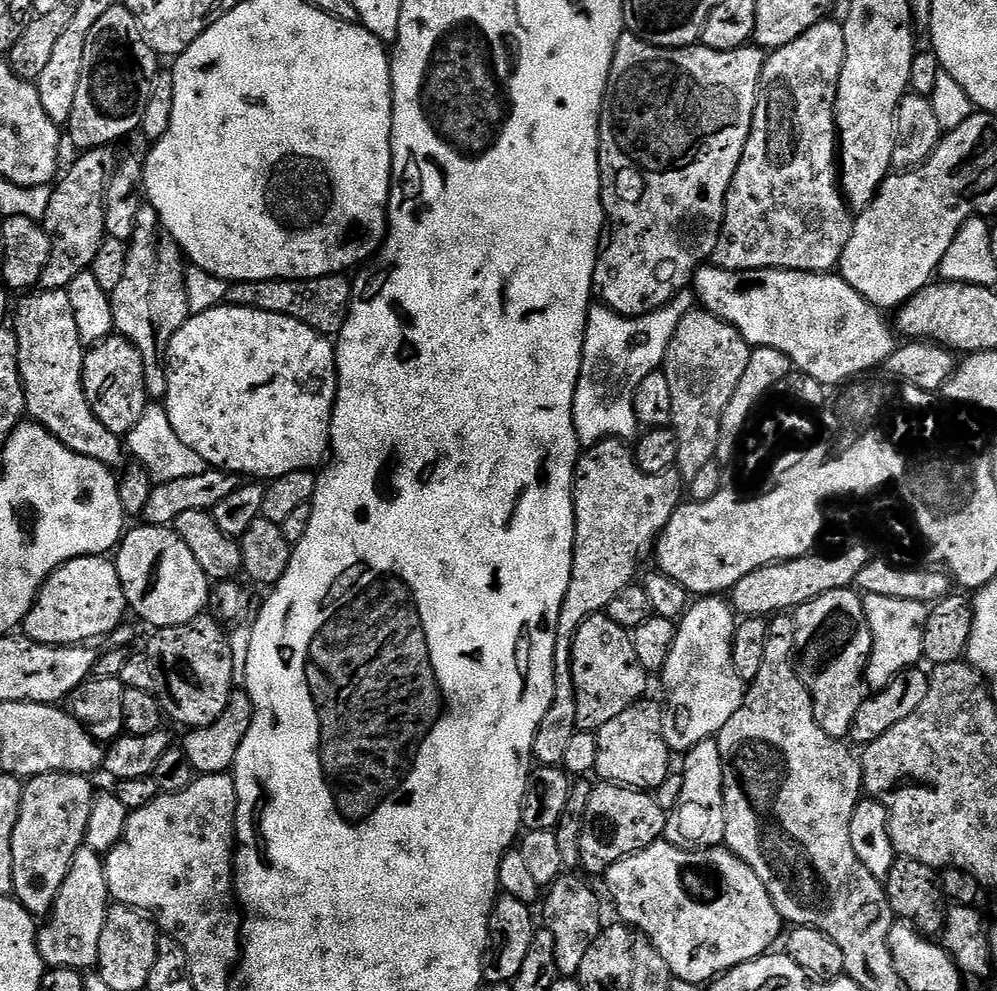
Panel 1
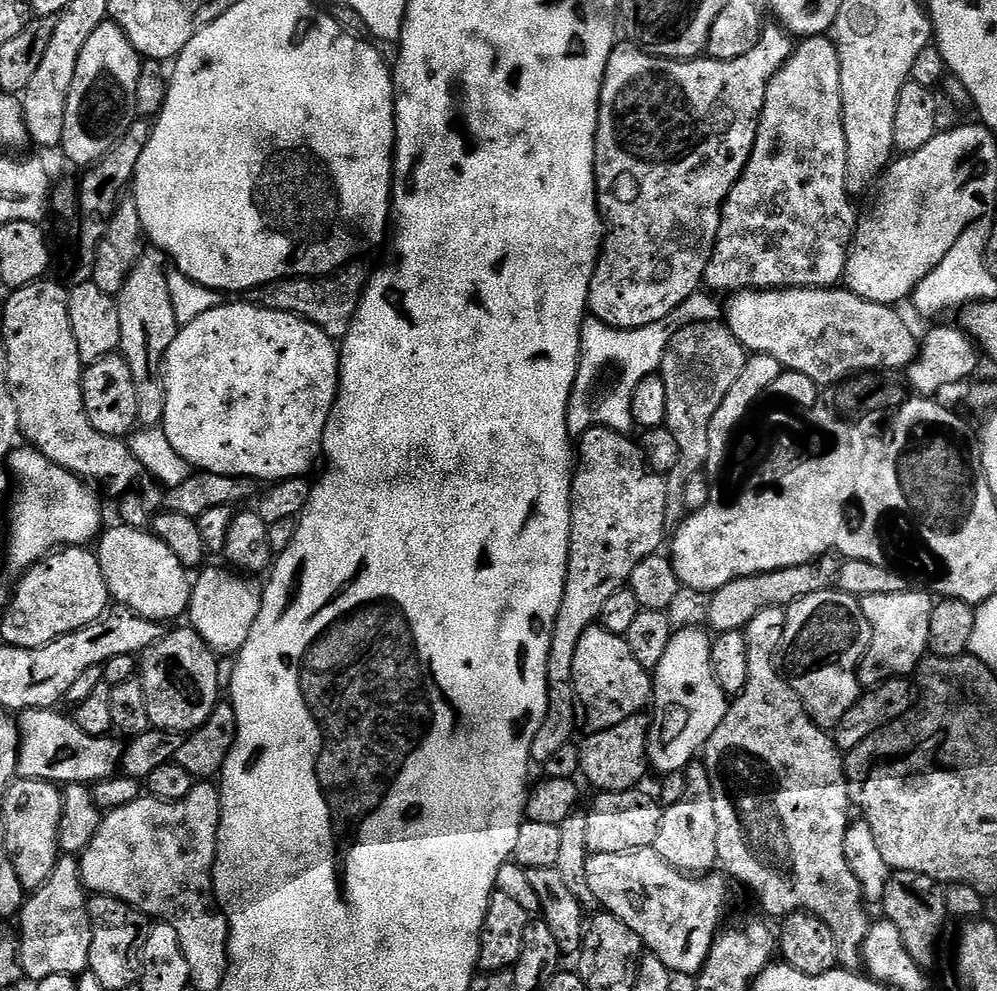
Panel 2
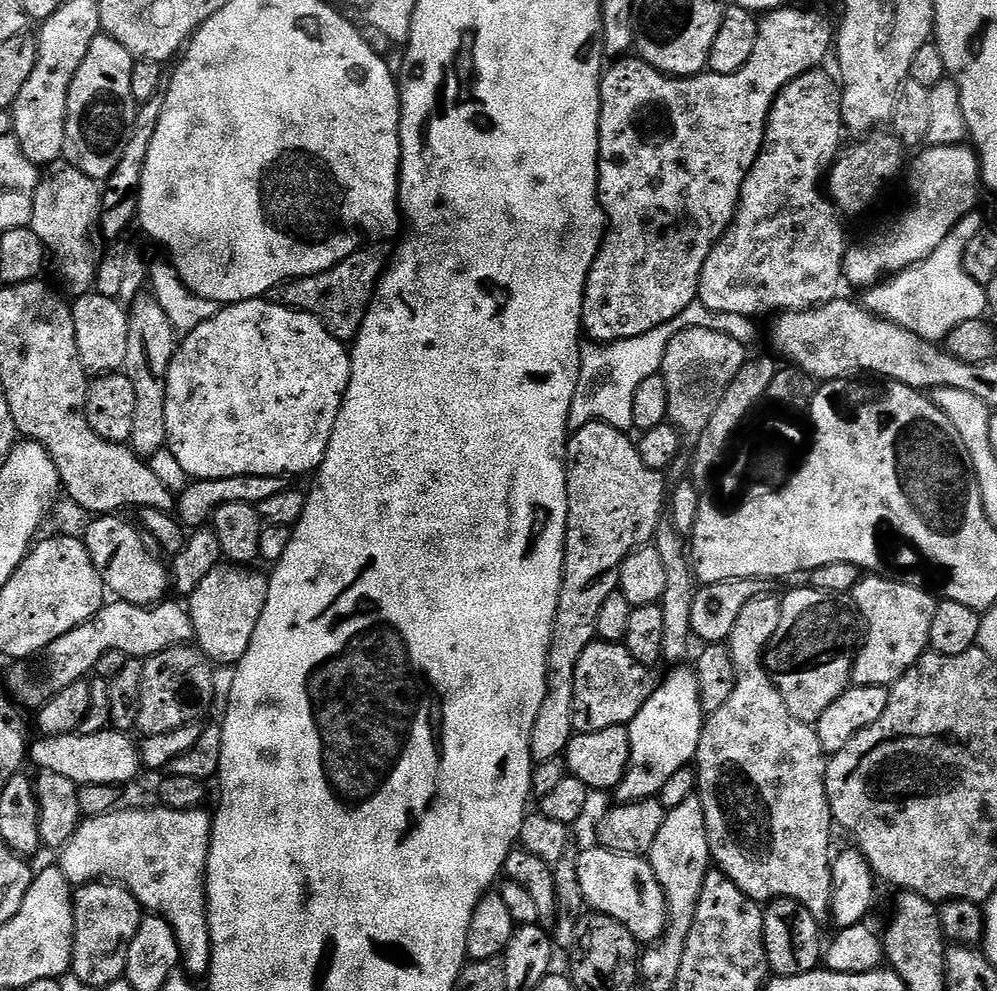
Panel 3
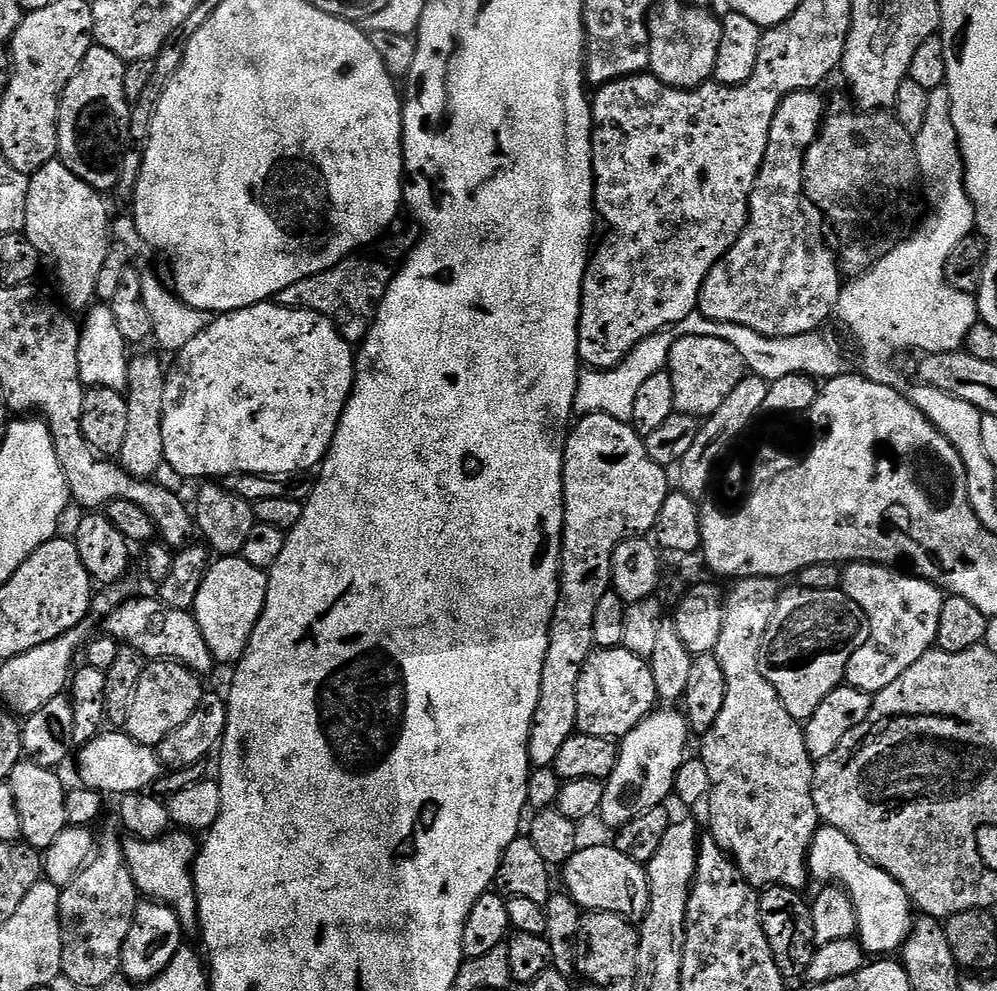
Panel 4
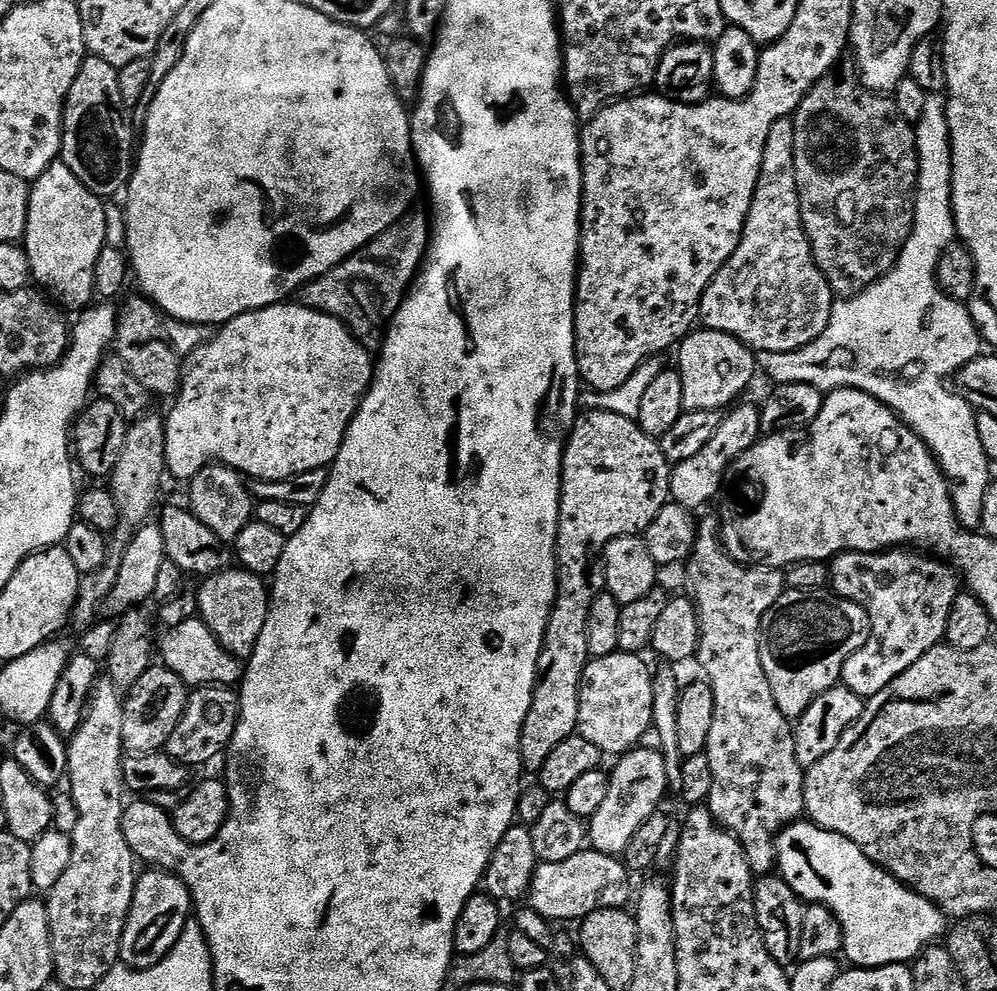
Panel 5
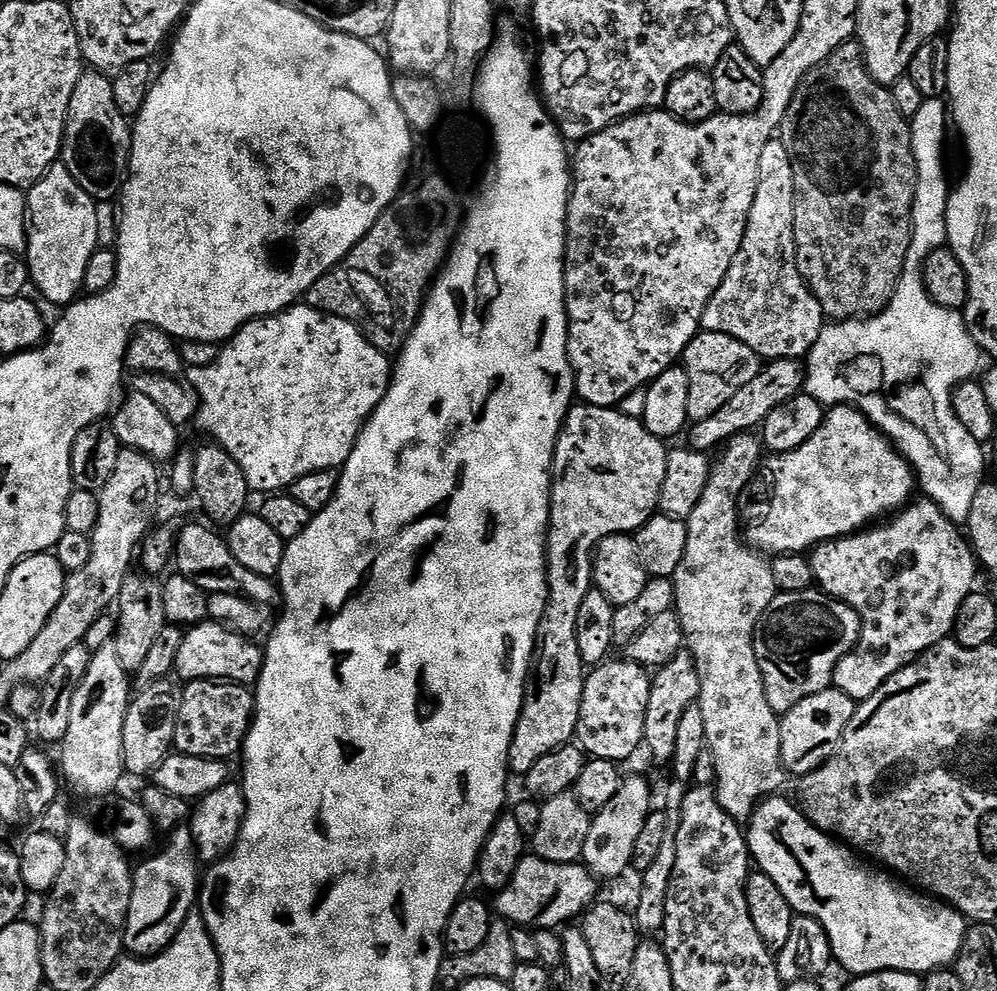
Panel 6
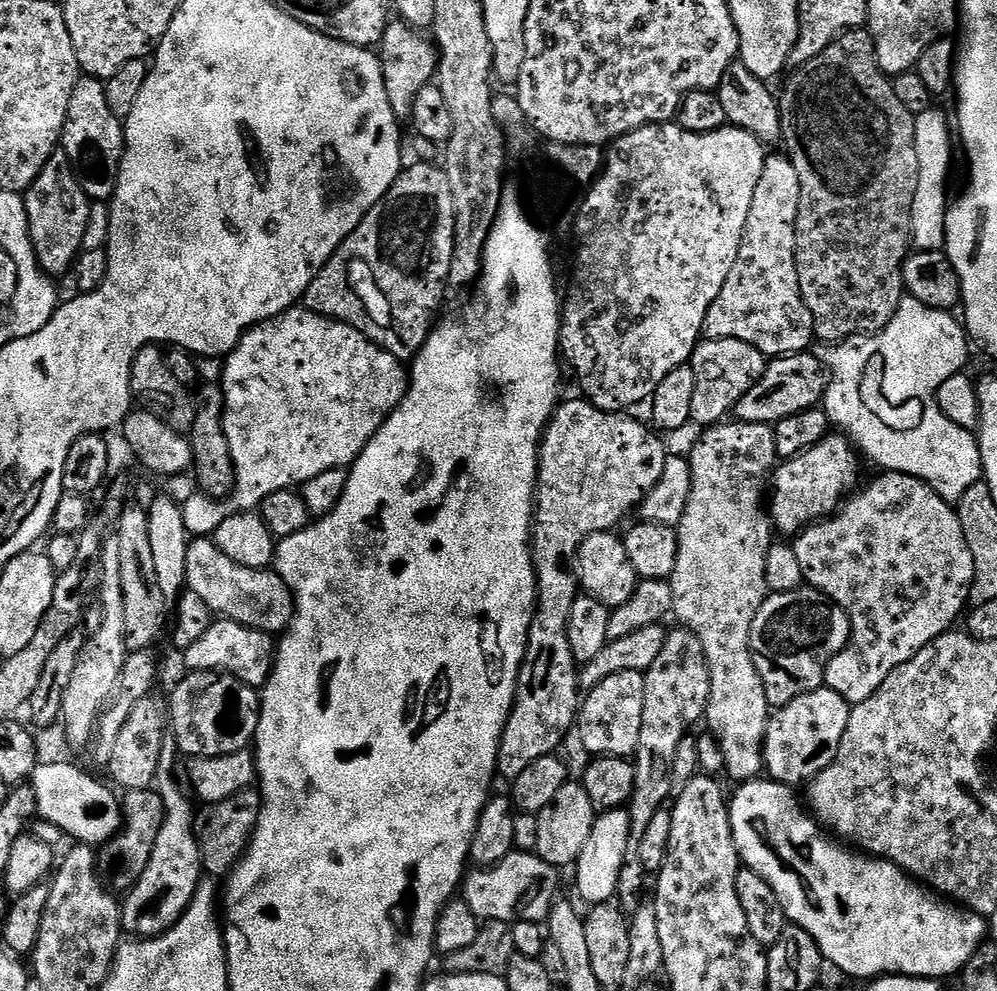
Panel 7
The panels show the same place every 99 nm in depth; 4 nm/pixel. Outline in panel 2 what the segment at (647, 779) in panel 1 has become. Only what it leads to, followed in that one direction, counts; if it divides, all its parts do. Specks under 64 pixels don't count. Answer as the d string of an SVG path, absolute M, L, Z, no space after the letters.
M643 715L631 716L626 718L626 722L618 722L610 730L593 732L587 738L588 741L580 748L580 771L583 779L588 779L590 783L600 792L627 792L635 789L636 784L647 772L650 772L648 762L648 730L650 724Z

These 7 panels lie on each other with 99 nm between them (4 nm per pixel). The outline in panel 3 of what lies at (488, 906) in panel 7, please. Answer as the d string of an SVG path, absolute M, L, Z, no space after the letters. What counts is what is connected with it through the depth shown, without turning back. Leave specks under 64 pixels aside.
M593 846L577 855L576 869L584 903L591 911L622 922L622 926L626 926L630 934L634 934L634 938L644 946L657 943L665 935L670 924L668 902L663 886L656 880L651 864L643 855L630 856Z

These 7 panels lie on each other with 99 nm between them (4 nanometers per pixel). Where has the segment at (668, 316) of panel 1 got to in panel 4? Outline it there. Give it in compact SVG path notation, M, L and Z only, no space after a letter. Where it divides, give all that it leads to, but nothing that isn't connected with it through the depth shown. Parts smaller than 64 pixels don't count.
M697 310L672 328L663 328L661 332L655 332L650 338L638 342L638 346L634 346L631 354L618 366L588 368L581 371L580 381L576 387L574 409L580 416L589 416L597 412L610 414L610 418L631 421L638 390L642 390L642 385L651 376L665 371L668 352L674 350L674 342L687 336L722 338L722 342L730 342L730 346L734 346L734 350L738 350L738 354L743 358L747 371L769 382L792 374L808 375L813 378L841 375L845 368L839 346L830 337L820 335L824 334L815 331L801 336L767 336L758 334L758 330L750 330L750 326L738 326L738 322L718 322L714 318L706 318Z

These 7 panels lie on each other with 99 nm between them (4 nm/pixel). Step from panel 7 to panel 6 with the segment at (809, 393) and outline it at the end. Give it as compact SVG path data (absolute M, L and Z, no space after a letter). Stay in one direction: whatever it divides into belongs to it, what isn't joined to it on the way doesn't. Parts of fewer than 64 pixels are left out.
M773 360L761 367L759 374L750 378L750 382L746 382L746 386L742 386L742 390L738 390L738 394L734 394L730 402L726 402L726 406L721 406L714 414L710 414L710 418L695 421L687 429L687 447L694 452L711 453L739 432L759 429L772 410L802 392L805 371L805 365L800 360Z

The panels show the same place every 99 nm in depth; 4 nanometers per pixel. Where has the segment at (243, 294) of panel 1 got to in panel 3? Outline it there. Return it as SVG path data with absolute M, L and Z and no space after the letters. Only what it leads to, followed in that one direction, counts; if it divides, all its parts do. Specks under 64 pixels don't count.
M365 246L355 252L349 260L342 261L338 266L322 274L287 281L279 289L279 303L288 308L297 308L299 312L308 312L312 316L317 316L334 338L345 342L355 341L358 330L368 313L368 307L376 297L380 278L386 271L384 252L380 248L383 247Z

